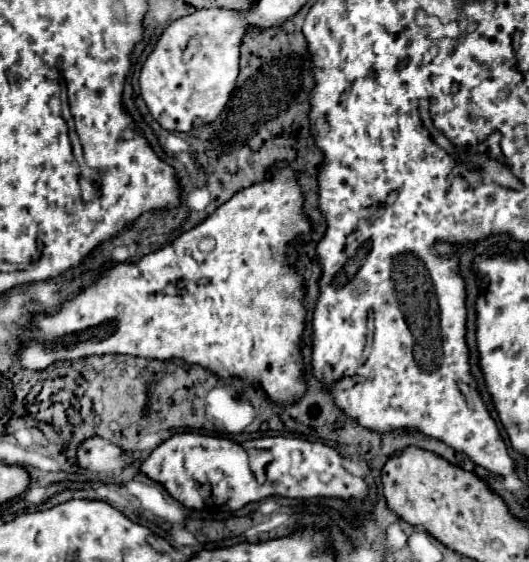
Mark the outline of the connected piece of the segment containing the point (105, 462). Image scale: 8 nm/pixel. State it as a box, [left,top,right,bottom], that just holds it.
[77,437,133,471]

